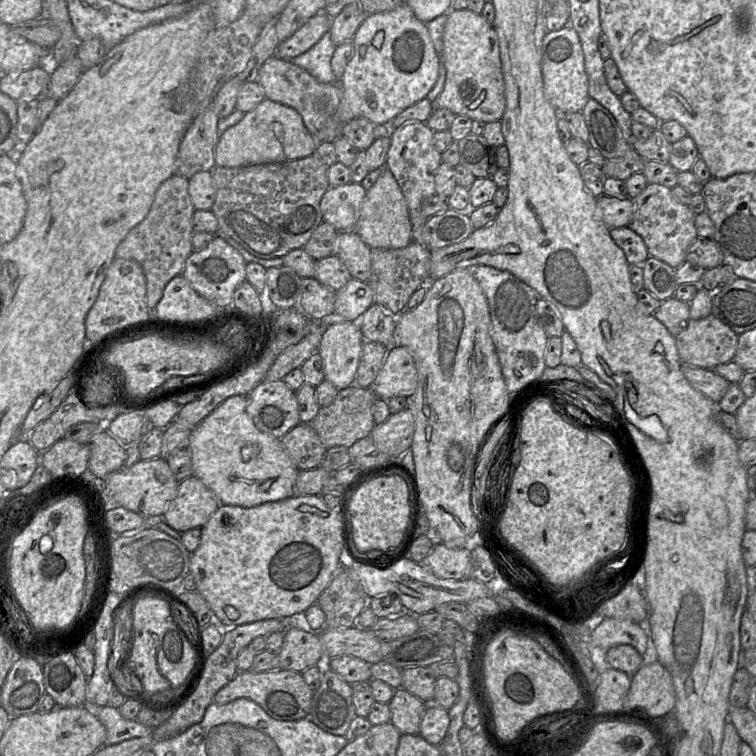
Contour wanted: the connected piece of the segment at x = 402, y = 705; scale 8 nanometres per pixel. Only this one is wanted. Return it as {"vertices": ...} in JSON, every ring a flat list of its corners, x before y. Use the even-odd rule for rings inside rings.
{"vertices":[[394,689,394,695,388,703,391,717,390,723,404,734,420,734,420,722,427,709,427,704,409,691]]}

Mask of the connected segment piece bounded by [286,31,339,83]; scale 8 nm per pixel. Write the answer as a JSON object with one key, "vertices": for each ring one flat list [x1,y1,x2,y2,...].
{"vertices":[[329,31,308,51,286,61,303,68,319,82,337,83,339,80,336,79,331,67,331,59,336,47]]}

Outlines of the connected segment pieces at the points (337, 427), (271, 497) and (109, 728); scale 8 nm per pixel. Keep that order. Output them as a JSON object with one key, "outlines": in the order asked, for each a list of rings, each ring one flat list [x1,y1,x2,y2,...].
{"outlines":[[[350,385,339,390,331,404,320,407,317,415,309,423,326,448,338,445,350,447,357,440,369,436,375,427,372,406,376,398,377,396,372,388]],[[234,395,220,403,191,431,189,452,193,475,197,476,217,496,220,504,253,507,295,495,294,484,298,468,281,444,280,438,259,430,246,411,248,395]],[[103,706,92,707,94,714,106,729,104,745,113,745,136,737,151,735,155,728,145,726,135,719,126,719,118,708]]]}

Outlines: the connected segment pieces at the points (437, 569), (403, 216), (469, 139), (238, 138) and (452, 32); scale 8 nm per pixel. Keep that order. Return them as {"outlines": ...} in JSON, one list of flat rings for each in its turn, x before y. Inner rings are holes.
{"outlines":[[[436,540,436,545,432,549,432,551,429,553,429,555,424,559,423,563,418,563,418,564,423,564,427,568,429,568,435,575,438,577,444,578,444,579,463,579,463,578,471,578,470,577,470,561,471,561,471,545,469,546,447,546,443,542,438,542]],[[387,167,366,191,354,231,371,249,401,249,412,242,412,228,406,200,395,177]],[[469,133,458,142,460,164,476,178,492,179,498,169,496,148,482,135]],[[265,98,243,119,228,128,220,137,215,149,215,164,236,168,267,163,284,163,299,160,315,152,315,140,304,125,301,115,292,107]],[[471,10,448,12,442,36,446,79,432,108,446,108,455,115,484,123,500,121,505,110,504,79,497,34,491,24]]]}

